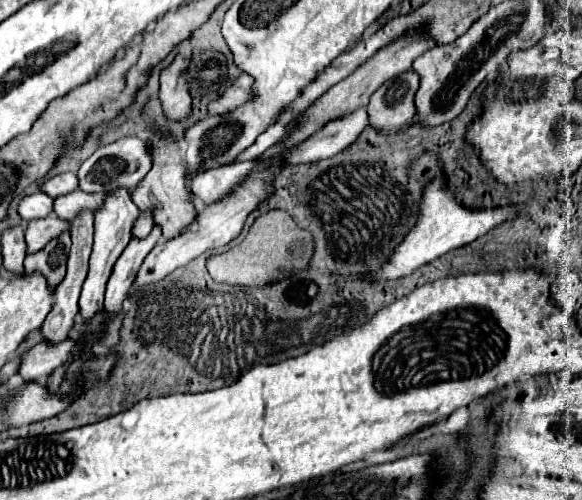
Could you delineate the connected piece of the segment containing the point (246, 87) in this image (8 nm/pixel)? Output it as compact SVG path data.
M241 74L219 100L209 104L209 114L227 114L237 106L243 106L249 98L253 98L253 78L249 78L249 74Z

